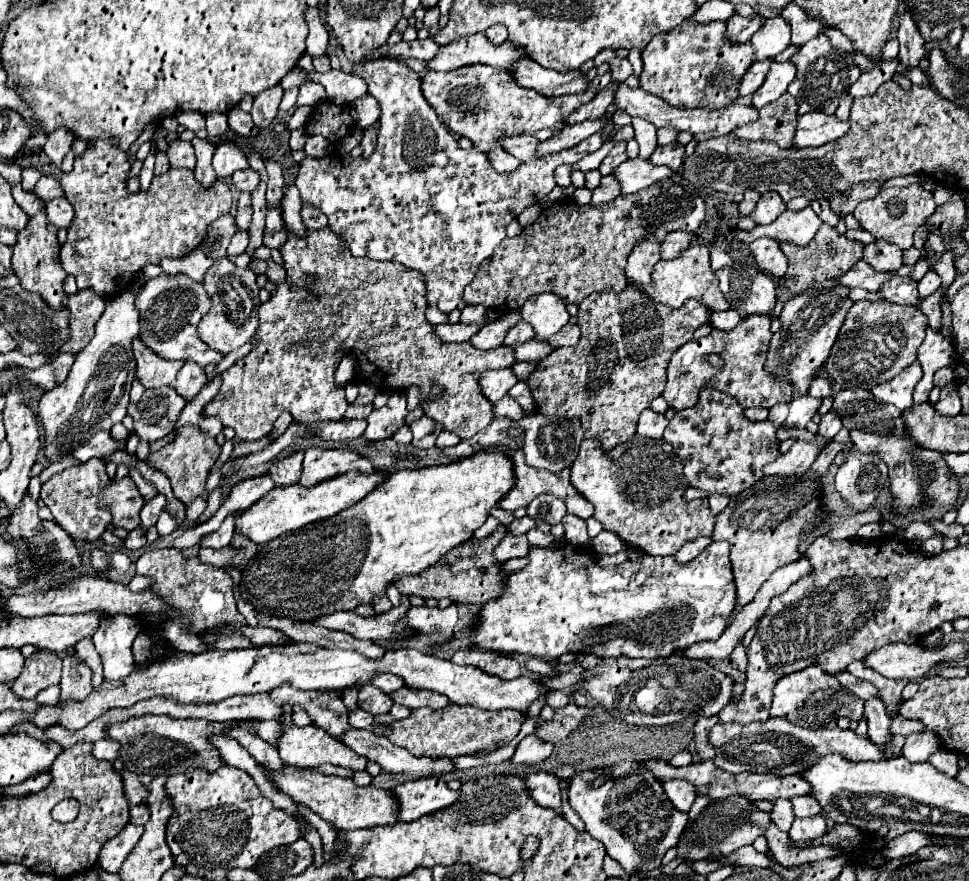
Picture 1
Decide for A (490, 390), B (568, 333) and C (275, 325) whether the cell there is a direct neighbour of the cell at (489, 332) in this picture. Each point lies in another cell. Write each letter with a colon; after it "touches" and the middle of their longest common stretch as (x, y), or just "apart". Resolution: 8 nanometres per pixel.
A: apart
B: apart
C: touches (484, 349)

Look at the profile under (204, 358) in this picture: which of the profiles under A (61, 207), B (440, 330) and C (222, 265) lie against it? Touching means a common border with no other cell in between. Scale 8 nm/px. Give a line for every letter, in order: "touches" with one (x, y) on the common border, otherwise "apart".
A: apart
B: apart
C: touches (201, 317)

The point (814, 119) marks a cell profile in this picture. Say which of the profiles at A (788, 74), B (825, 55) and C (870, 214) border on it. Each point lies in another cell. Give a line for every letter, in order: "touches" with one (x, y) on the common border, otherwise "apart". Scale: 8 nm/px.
A: apart
B: touches (817, 111)
C: apart

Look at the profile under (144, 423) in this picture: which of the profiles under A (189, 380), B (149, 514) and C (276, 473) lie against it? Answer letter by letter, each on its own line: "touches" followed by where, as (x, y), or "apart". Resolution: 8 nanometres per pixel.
A: touches (178, 393)
B: apart
C: apart

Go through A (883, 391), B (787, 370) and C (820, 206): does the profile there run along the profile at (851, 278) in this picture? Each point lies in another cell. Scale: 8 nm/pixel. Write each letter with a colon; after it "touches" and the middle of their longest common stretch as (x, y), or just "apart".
A: apart
B: touches (841, 285)
C: apart

